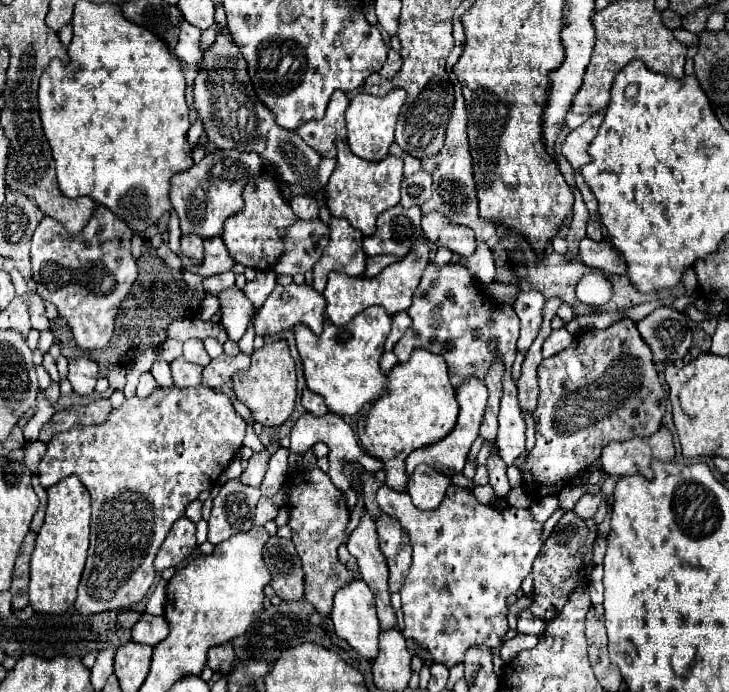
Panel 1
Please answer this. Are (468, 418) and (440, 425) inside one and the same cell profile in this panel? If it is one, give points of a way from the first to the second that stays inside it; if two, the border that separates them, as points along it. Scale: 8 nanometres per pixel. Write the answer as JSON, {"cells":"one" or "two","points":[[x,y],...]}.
{"cells":"two","points":[[409,475],[405,471],[406,458],[418,448],[439,442],[454,429],[459,414],[459,404],[455,389]]}

